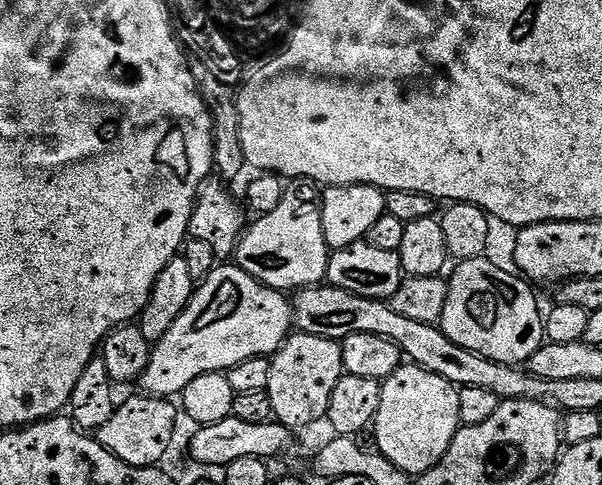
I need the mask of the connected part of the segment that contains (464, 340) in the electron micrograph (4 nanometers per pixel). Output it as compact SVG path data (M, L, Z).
M481 255L454 265L455 273L447 280L448 297L441 319L443 333L453 342L457 342L457 346L473 350L493 362L526 365L530 356L537 354L537 350L545 342L544 309L539 309L539 300L534 292L536 289L522 275L514 271L506 272L501 265L487 259L486 255Z

